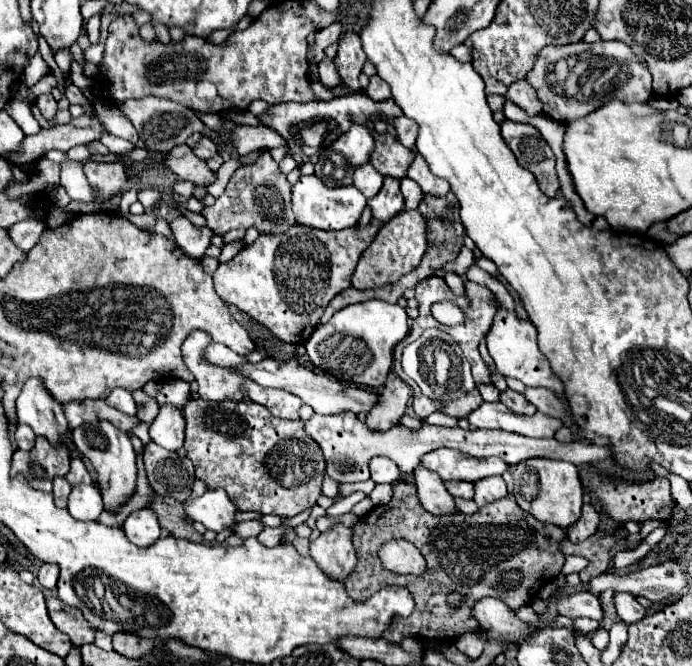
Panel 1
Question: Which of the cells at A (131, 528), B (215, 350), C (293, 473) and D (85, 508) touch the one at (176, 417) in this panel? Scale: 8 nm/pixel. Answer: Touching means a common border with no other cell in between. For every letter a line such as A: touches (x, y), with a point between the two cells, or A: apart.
A: apart
B: apart
C: touches (184, 427)
D: apart

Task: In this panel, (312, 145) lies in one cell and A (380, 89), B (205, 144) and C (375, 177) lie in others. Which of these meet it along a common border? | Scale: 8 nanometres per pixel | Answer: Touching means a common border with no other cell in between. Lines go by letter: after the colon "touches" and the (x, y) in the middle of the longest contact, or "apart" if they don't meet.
A: touches (373, 99)
B: apart
C: apart

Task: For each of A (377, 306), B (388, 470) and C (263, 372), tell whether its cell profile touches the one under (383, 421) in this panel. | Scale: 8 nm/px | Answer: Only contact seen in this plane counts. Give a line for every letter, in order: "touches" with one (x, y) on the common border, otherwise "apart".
A: touches (385, 381)
B: apart
C: touches (376, 403)

